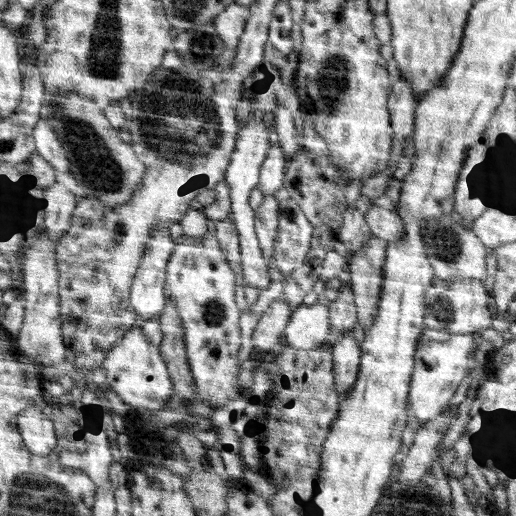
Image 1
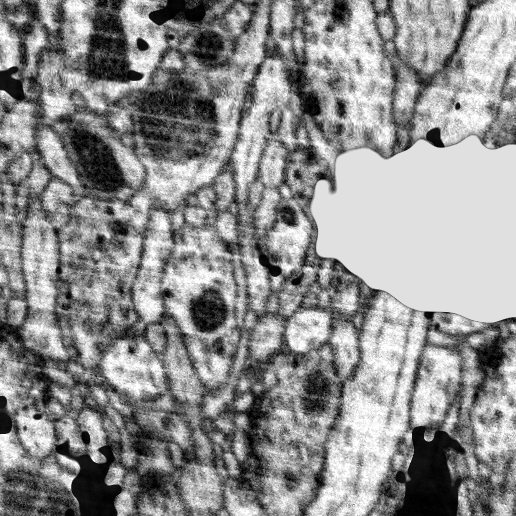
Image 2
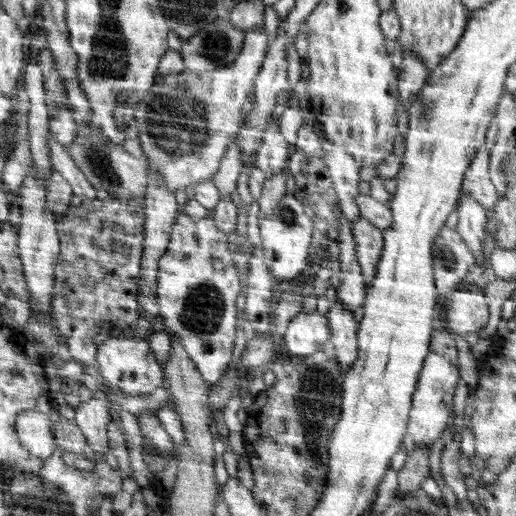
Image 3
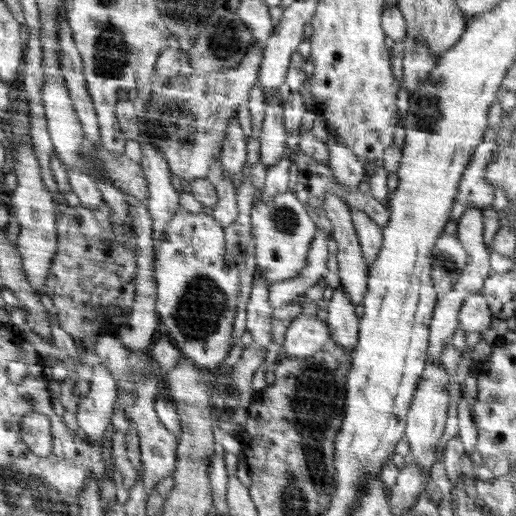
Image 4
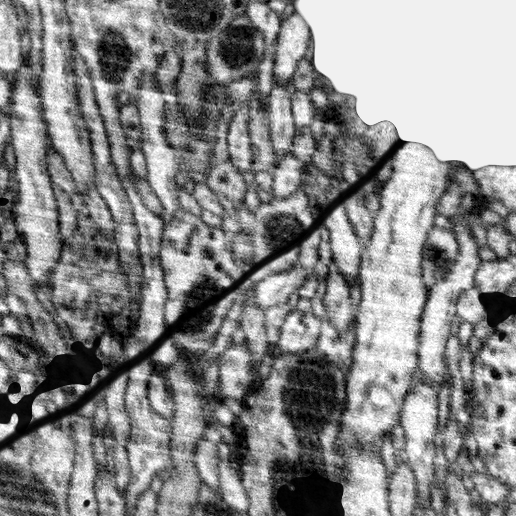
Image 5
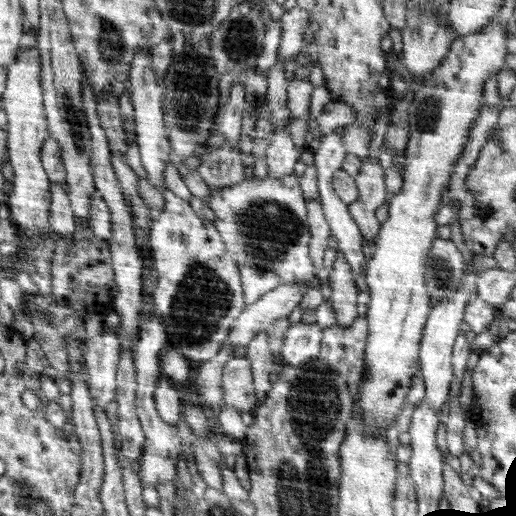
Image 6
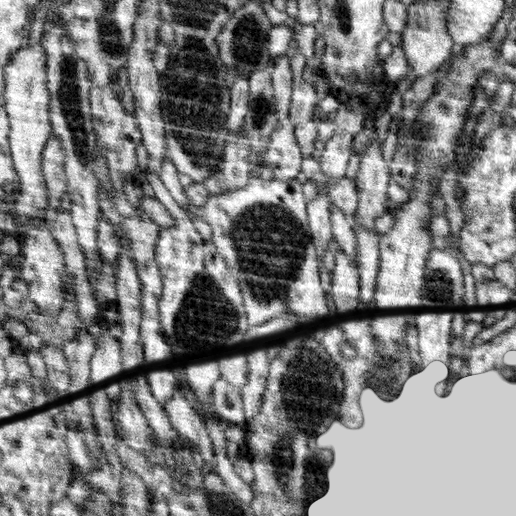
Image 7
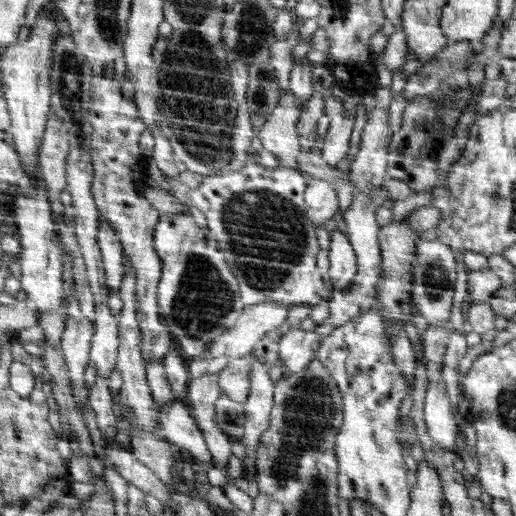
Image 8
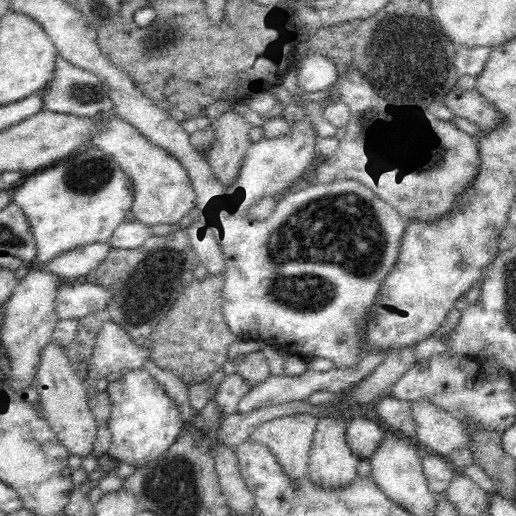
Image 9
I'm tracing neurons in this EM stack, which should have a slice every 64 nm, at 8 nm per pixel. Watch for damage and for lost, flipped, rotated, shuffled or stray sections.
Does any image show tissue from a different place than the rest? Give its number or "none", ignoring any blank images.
9

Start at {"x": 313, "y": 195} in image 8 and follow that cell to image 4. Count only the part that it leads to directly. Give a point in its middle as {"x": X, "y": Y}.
{"x": 284, "y": 293}

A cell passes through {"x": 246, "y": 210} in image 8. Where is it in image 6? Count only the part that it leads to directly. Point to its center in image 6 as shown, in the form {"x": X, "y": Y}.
{"x": 264, "y": 221}

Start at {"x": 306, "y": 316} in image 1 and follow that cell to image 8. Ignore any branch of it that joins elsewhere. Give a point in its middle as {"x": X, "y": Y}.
{"x": 297, "y": 349}

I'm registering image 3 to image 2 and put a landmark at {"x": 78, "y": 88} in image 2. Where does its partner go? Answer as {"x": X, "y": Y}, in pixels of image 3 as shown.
{"x": 78, "y": 88}

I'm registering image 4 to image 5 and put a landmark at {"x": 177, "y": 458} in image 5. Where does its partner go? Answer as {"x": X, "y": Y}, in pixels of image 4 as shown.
{"x": 185, "y": 469}

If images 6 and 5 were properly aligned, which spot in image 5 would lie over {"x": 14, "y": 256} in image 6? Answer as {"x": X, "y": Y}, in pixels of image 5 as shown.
{"x": 21, "y": 265}

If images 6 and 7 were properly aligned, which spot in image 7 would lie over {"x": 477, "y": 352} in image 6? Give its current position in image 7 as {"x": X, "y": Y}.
{"x": 475, "y": 341}

